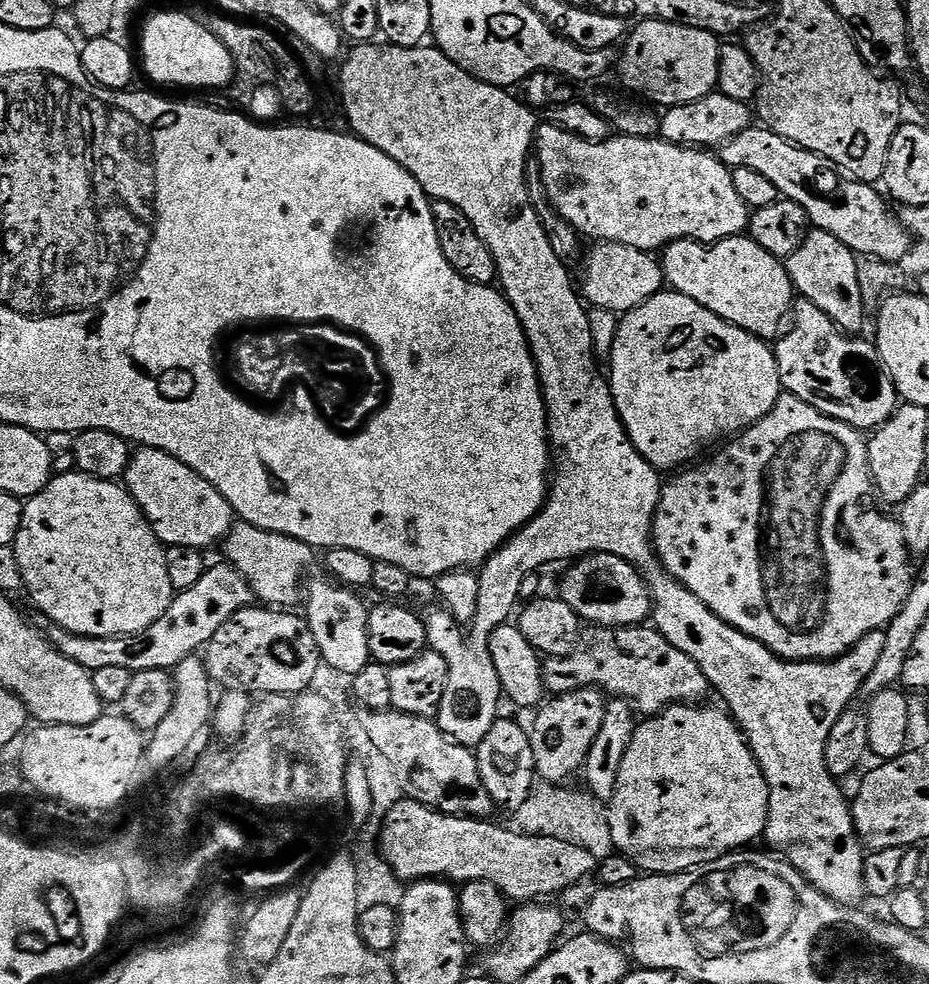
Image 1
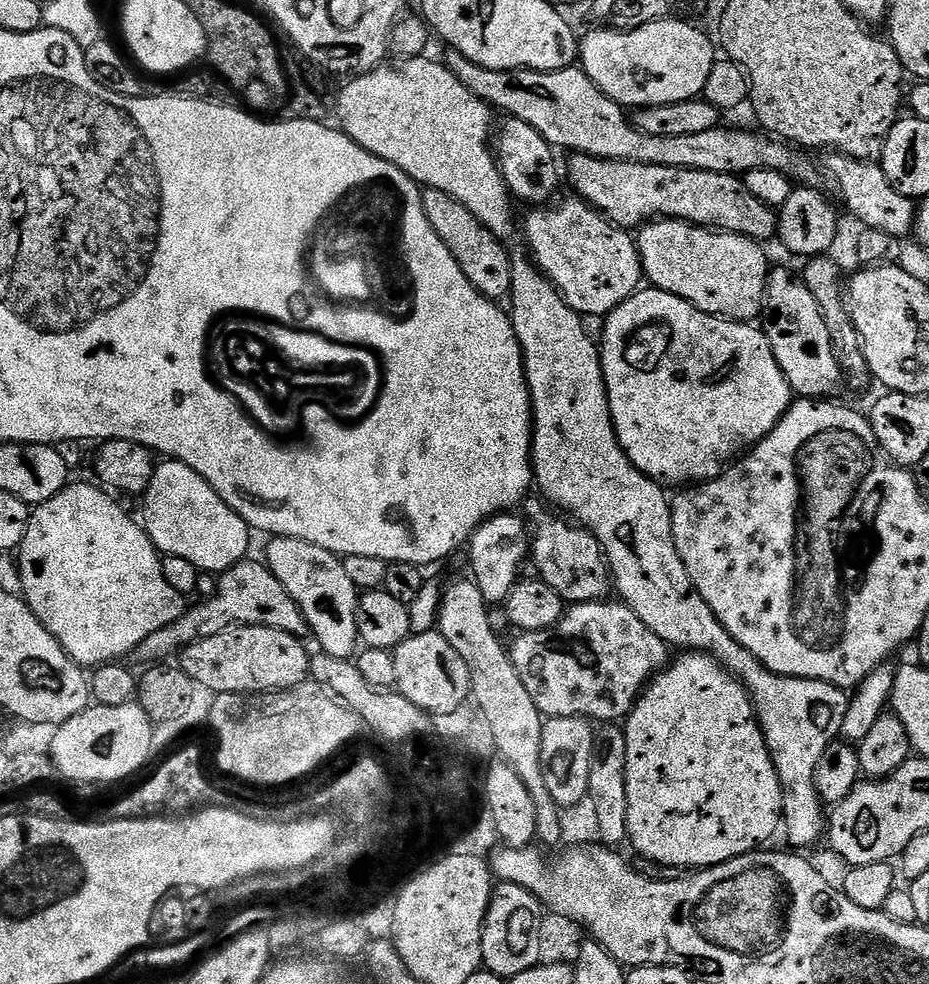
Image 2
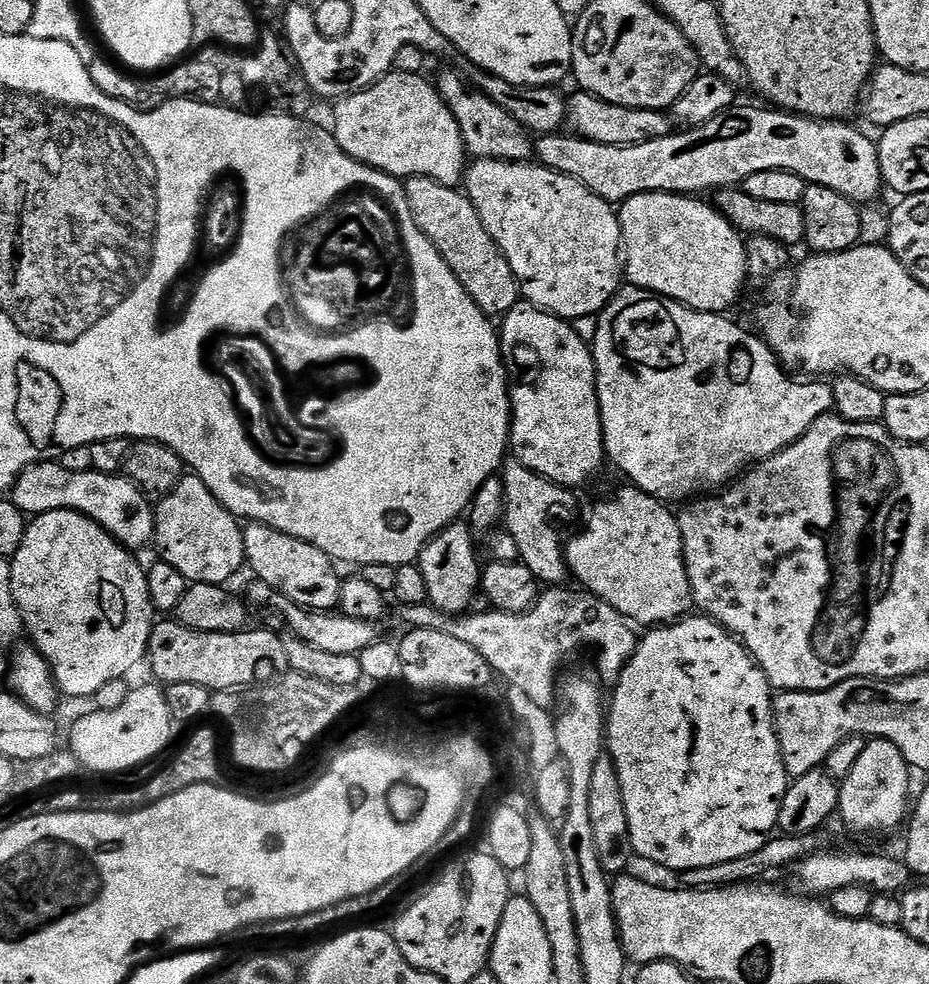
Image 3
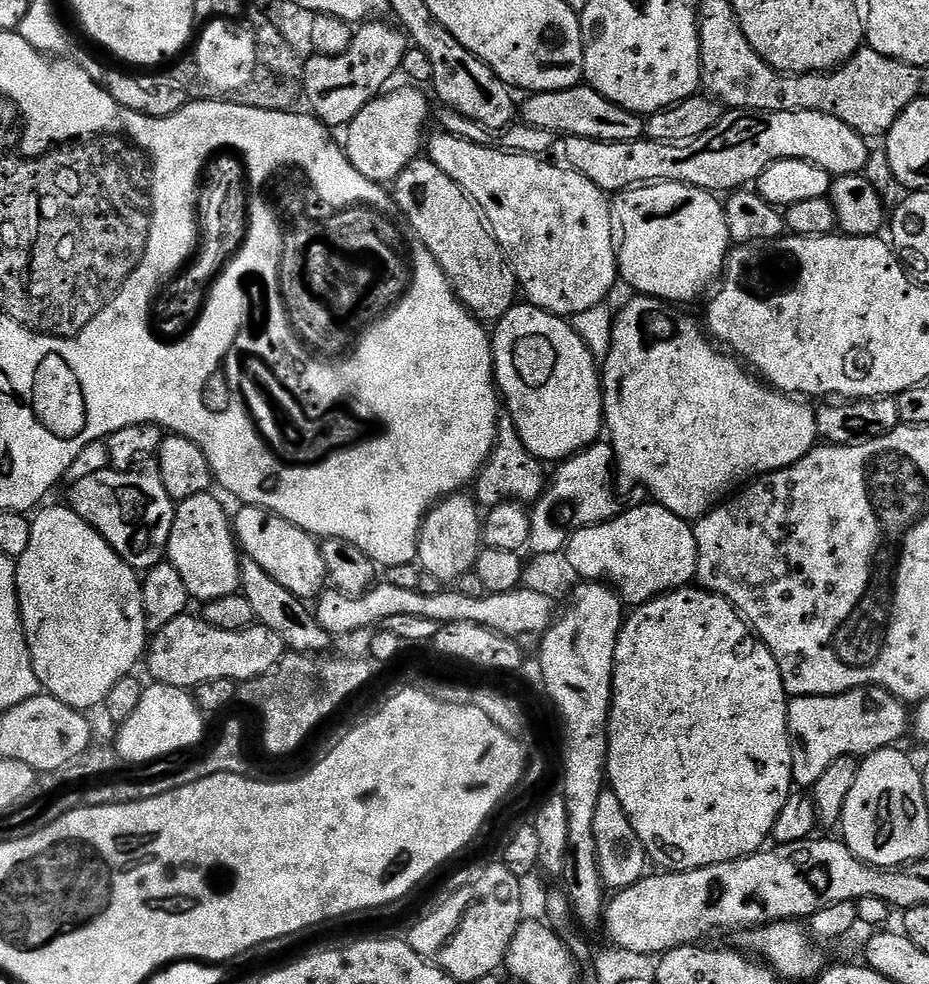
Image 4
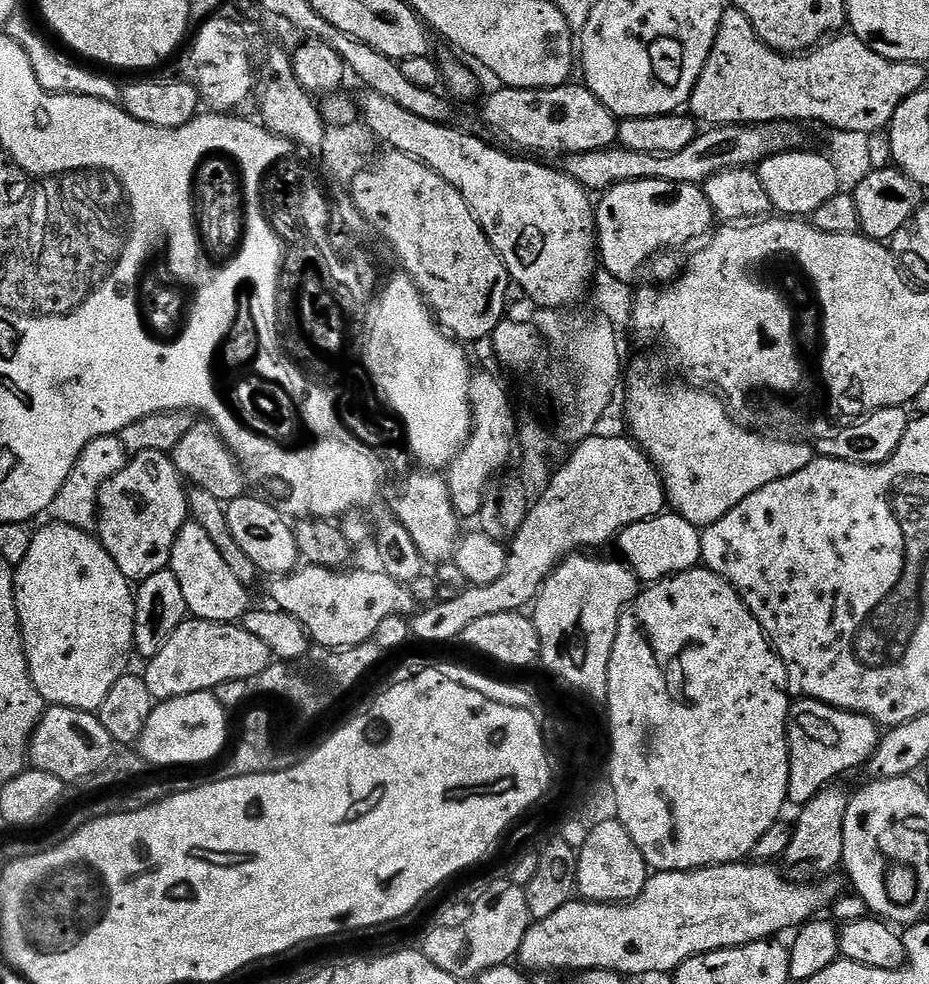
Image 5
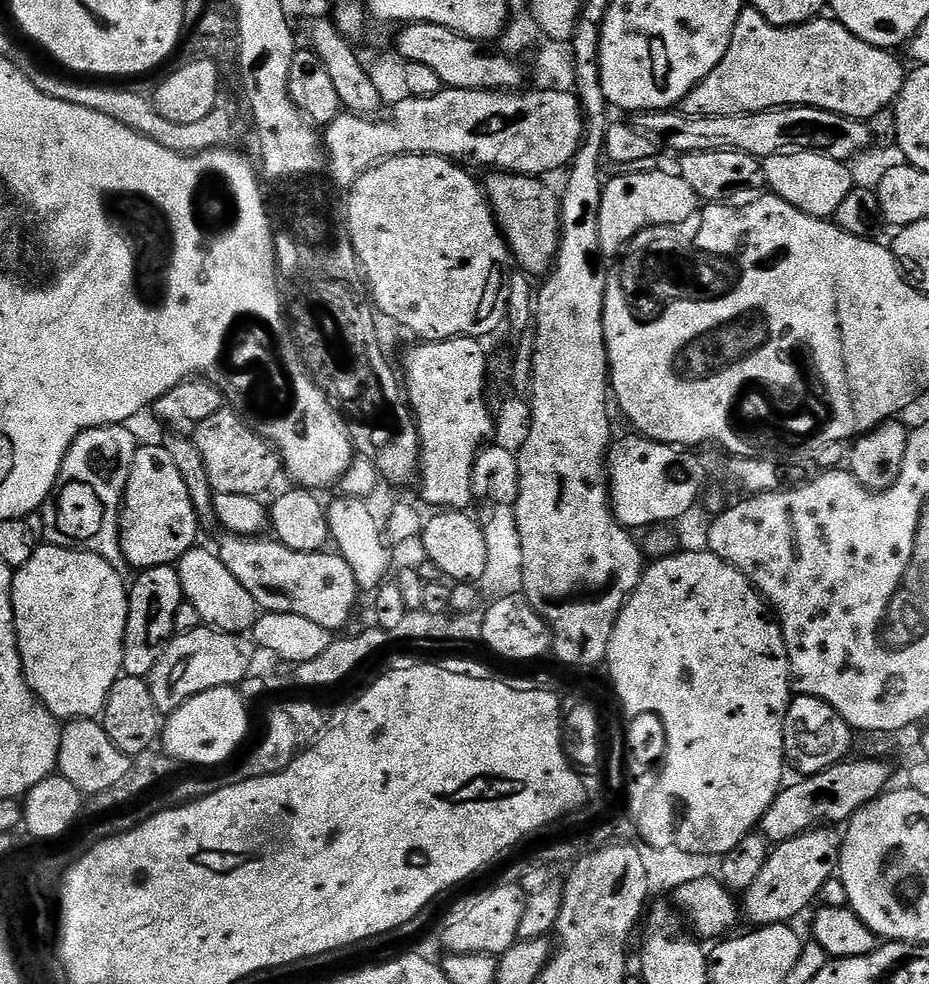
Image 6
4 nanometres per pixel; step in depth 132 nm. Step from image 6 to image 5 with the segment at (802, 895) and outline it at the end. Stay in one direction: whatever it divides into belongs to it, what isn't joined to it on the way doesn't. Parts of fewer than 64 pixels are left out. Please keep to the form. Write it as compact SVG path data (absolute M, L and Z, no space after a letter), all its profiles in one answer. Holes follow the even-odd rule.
M837 786L824 788L808 804L799 809L800 817L796 820L796 828L791 829L792 837L788 849L784 851L783 863L792 867L790 876L796 882L808 882L812 876L820 876L823 872L832 872L841 867L844 858L844 823L848 809L849 793Z

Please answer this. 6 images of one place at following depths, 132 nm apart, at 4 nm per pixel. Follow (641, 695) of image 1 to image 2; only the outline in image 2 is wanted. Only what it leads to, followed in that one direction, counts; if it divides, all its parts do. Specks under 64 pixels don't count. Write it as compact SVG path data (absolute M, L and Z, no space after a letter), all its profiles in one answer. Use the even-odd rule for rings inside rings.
M623 602L612 603L573 604L552 629L520 632L517 640L510 644L514 670L518 670L518 678L522 678L522 686L526 686L530 698L534 698L534 706L538 706L541 717L578 716L592 722L623 721L653 677L669 667L668 643L658 638L658 634L654 634L654 630L650 630L646 622Z

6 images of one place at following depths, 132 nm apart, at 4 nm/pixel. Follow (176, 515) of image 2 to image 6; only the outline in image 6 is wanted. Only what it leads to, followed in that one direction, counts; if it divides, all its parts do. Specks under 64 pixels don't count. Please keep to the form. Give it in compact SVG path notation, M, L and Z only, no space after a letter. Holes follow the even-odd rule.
M203 546L192 548L178 561L178 571L182 578L182 590L184 599L201 616L203 623L210 628L216 628L219 632L234 632L244 634L256 623L258 605L256 600L230 574L230 570L220 561L215 551L207 552Z

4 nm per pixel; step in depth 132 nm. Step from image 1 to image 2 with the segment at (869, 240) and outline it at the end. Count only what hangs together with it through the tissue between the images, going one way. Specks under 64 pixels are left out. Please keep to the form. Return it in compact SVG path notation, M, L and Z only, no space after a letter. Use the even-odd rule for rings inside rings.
M449 51L447 55L448 68L456 75L458 82L470 90L470 94L482 98L482 102L493 109L501 108L505 117L513 116L526 122L526 126L534 126L534 130L538 130L538 134L542 134L542 138L546 138L546 142L550 142L557 150L569 148L569 153L597 156L603 160L693 168L714 174L743 174L750 170L769 168L786 174L789 180L800 186L816 186L821 183L821 169L817 165L816 169L804 157L807 155L803 151L759 131L743 132L740 128L724 129L724 126L717 126L702 130L702 134L646 134L636 127L621 105L615 104L610 97L602 94L602 90L598 90L598 86L594 86L594 82L579 66L553 72L539 72L529 68L507 72L478 66L460 52Z

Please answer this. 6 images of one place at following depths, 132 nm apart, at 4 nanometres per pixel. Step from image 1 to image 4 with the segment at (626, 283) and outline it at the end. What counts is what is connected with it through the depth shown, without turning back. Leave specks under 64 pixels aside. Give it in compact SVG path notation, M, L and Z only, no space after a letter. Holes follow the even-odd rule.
M443 130L437 133L437 136L427 137L427 159L432 160L438 170L445 172L480 209L488 231L500 243L516 274L519 291L528 295L525 296L527 303L555 316L571 318L609 299L607 296L611 294L612 287L618 284L618 248L614 243L614 217L609 197L594 186L594 182L567 166L556 162L547 164L547 159L538 156L478 146Z

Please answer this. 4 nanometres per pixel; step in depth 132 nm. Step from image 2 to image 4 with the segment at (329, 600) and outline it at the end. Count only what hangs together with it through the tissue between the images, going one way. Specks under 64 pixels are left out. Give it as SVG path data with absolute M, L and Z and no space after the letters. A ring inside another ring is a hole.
M244 506L239 510L241 512L234 516L234 535L239 551L254 558L254 562L258 562L258 566L278 582L278 586L286 586L286 590L298 599L308 602L319 597L325 591L328 571L322 562L317 537L265 508Z

